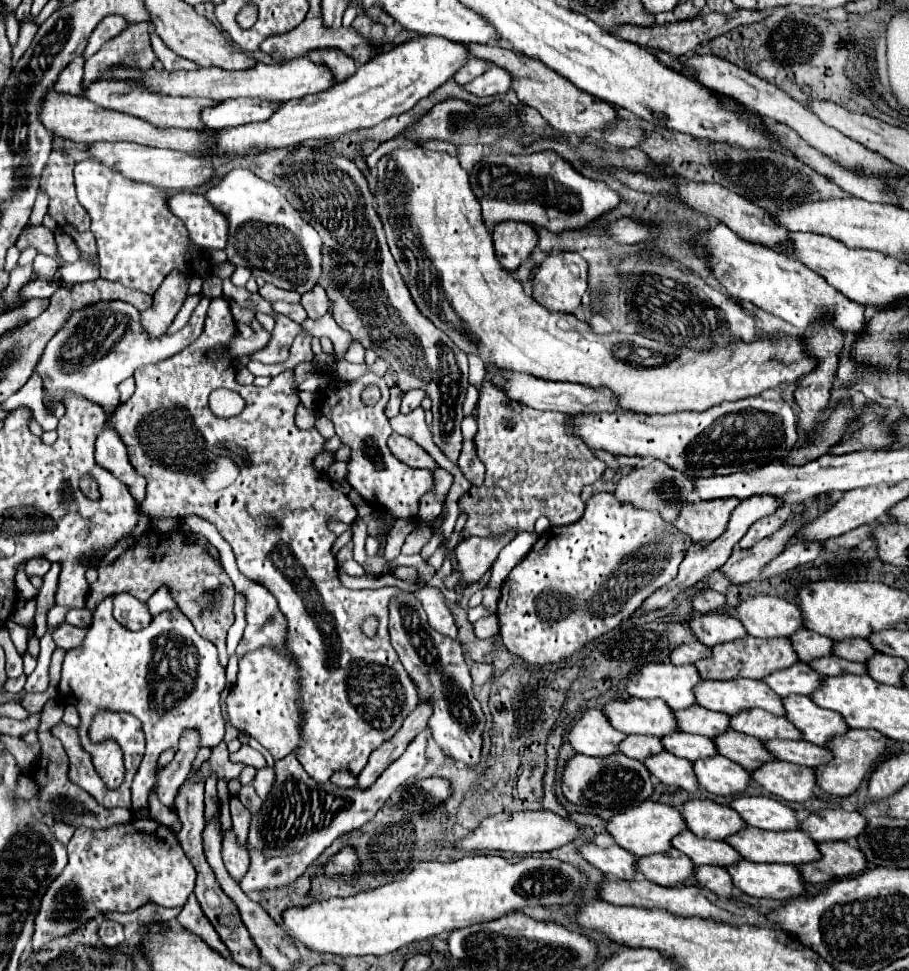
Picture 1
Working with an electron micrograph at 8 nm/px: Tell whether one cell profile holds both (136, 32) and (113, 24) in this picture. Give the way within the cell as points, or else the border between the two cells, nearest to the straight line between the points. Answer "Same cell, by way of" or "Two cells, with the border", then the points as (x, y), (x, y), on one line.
Two cells, with the border (86, 60), (95, 55), (107, 41), (120, 35), (128, 27), (129, 23)

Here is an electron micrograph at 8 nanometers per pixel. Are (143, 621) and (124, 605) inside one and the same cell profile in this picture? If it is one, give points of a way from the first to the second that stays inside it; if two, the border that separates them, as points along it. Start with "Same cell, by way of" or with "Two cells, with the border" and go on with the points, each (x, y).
Same cell, by way of (129, 605)

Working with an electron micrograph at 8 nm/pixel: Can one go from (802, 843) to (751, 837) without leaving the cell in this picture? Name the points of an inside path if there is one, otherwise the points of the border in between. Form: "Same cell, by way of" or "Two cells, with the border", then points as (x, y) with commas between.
Same cell, by way of (800, 838), (789, 836), (774, 844)

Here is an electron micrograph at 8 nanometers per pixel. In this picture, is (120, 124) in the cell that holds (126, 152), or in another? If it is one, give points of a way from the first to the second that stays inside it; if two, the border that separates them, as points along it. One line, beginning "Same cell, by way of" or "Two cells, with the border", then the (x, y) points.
Two cells, with the border (87, 144), (103, 141), (130, 141), (136, 144), (148, 145), (152, 148), (184, 151), (185, 153), (192, 153), (202, 157)

